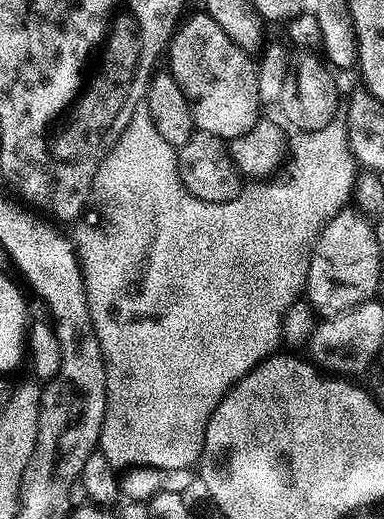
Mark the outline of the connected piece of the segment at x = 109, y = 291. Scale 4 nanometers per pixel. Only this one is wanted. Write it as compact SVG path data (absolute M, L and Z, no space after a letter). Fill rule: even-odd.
M136 110L131 118L129 118L123 133L115 139L114 144L105 154L105 158L99 161L99 169L95 172L95 181L91 183L91 192L89 195L90 207L82 213L81 219L74 225L75 238L73 236L74 256L78 260L78 272L82 277L83 287L87 293L87 302L93 306L93 323L96 329L103 330L107 328L107 340L105 336L105 360L107 369L107 418L105 421L105 455L109 463L115 467L116 470L124 469L126 466L139 465L141 467L155 467L161 470L180 469L187 467L194 469L199 462L199 455L203 453L203 435L207 429L209 418L213 414L213 410L221 402L224 394L233 387L243 376L248 376L253 369L268 356L272 355L280 347L281 341L279 335L281 334L281 318L285 314L285 310L289 310L289 306L294 304L296 300L300 299L301 293L304 291L307 283L307 270L309 262L311 261L311 250L315 247L315 240L319 236L320 230L327 225L336 213L344 209L345 196L349 194L349 187L353 180L353 166L355 167L354 157L351 155L351 147L347 141L347 125L342 119L336 118L331 123L324 126L321 130L313 130L312 132L296 131L289 140L289 161L286 163L285 172L287 168L287 177L284 180L280 178L268 182L251 182L244 187L243 191L237 194L237 198L233 198L229 202L201 202L201 198L193 198L193 194L189 194L185 190L185 186L179 177L179 158L177 150L173 146L169 146L169 142L165 142L163 138L156 132L156 127L152 124L152 118L146 110ZM143 360L143 368L135 368Z

